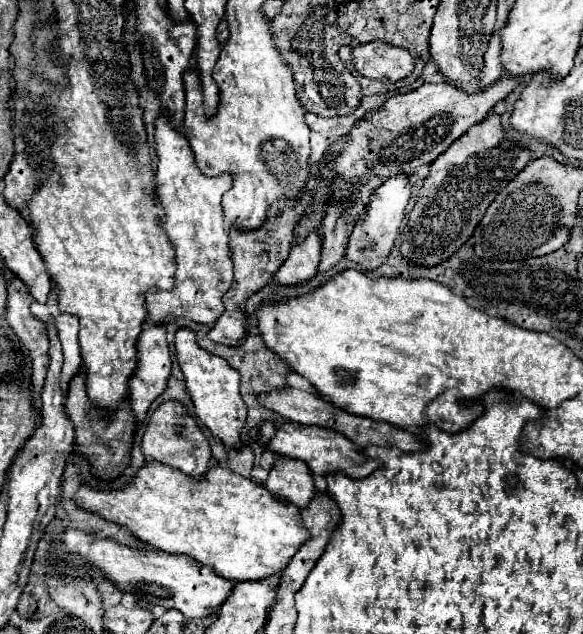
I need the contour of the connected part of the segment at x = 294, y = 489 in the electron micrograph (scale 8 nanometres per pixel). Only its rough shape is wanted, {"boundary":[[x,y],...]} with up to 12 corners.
{"boundary":[[275,456],[265,488],[303,508],[315,496],[309,466]]}

